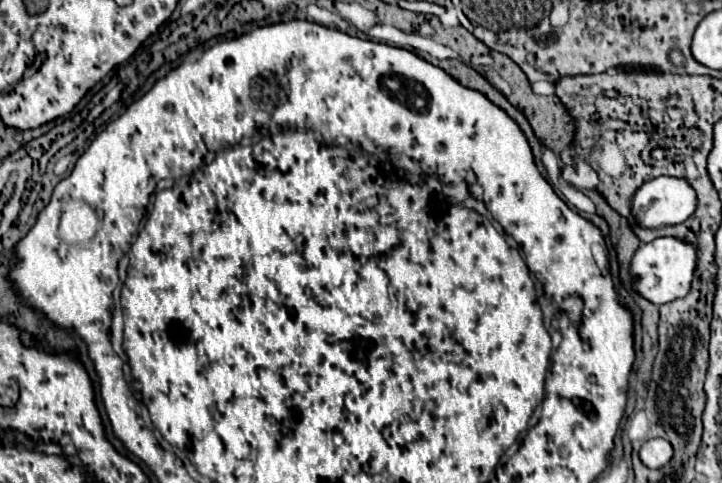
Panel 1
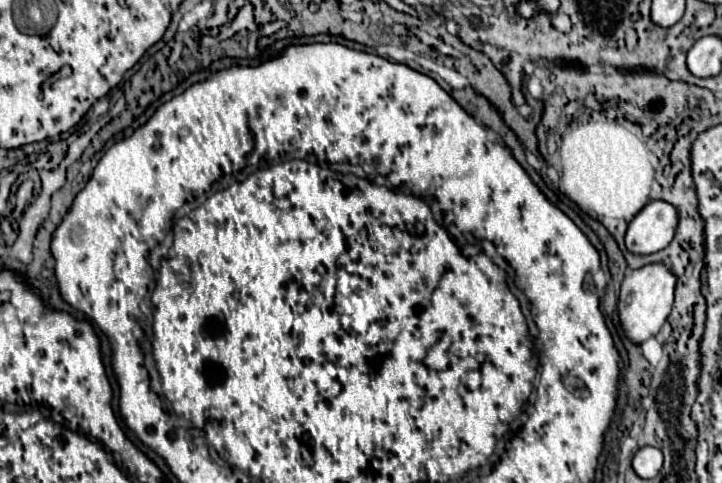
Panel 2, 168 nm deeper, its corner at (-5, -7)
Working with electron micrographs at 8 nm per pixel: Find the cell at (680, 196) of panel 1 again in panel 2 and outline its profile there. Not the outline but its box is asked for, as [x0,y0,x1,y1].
[626,201,678,253]

